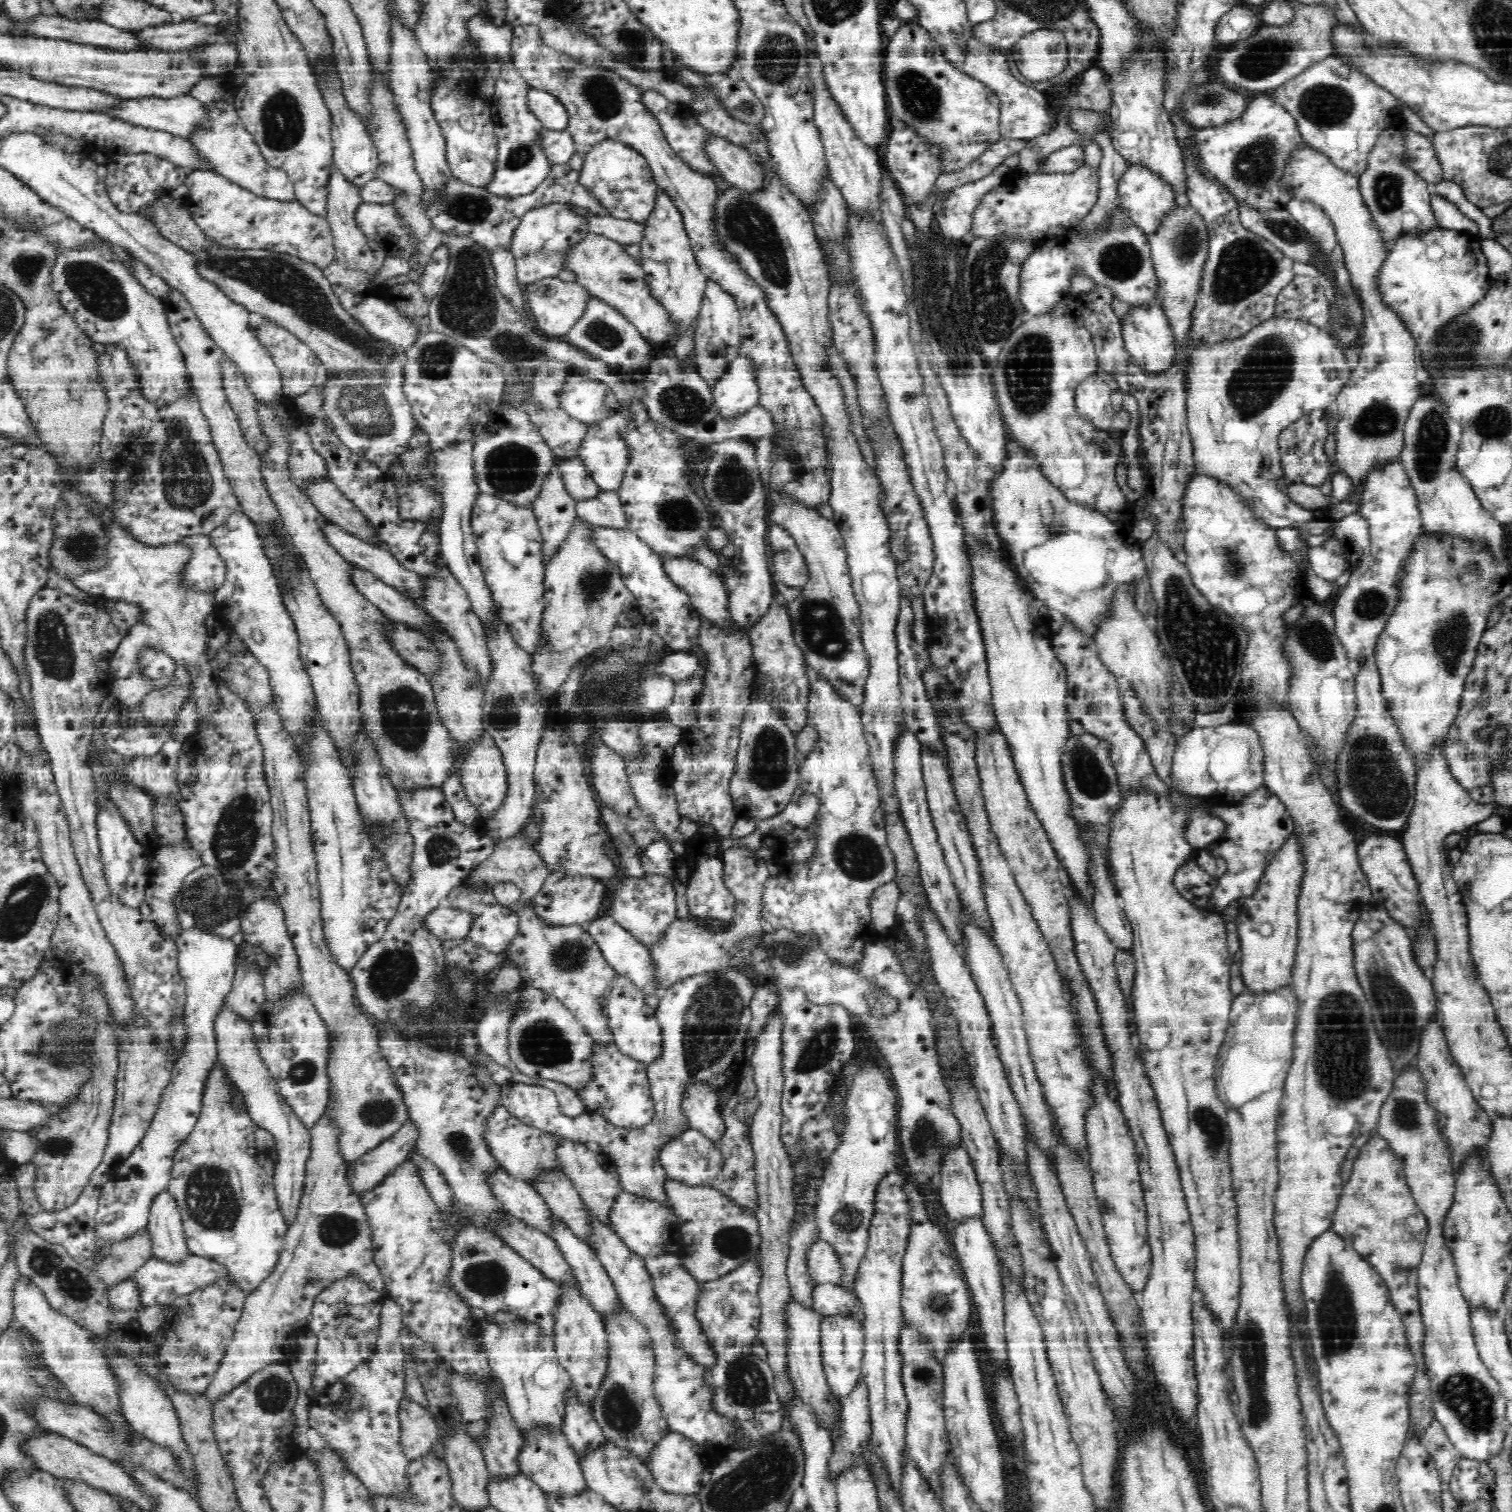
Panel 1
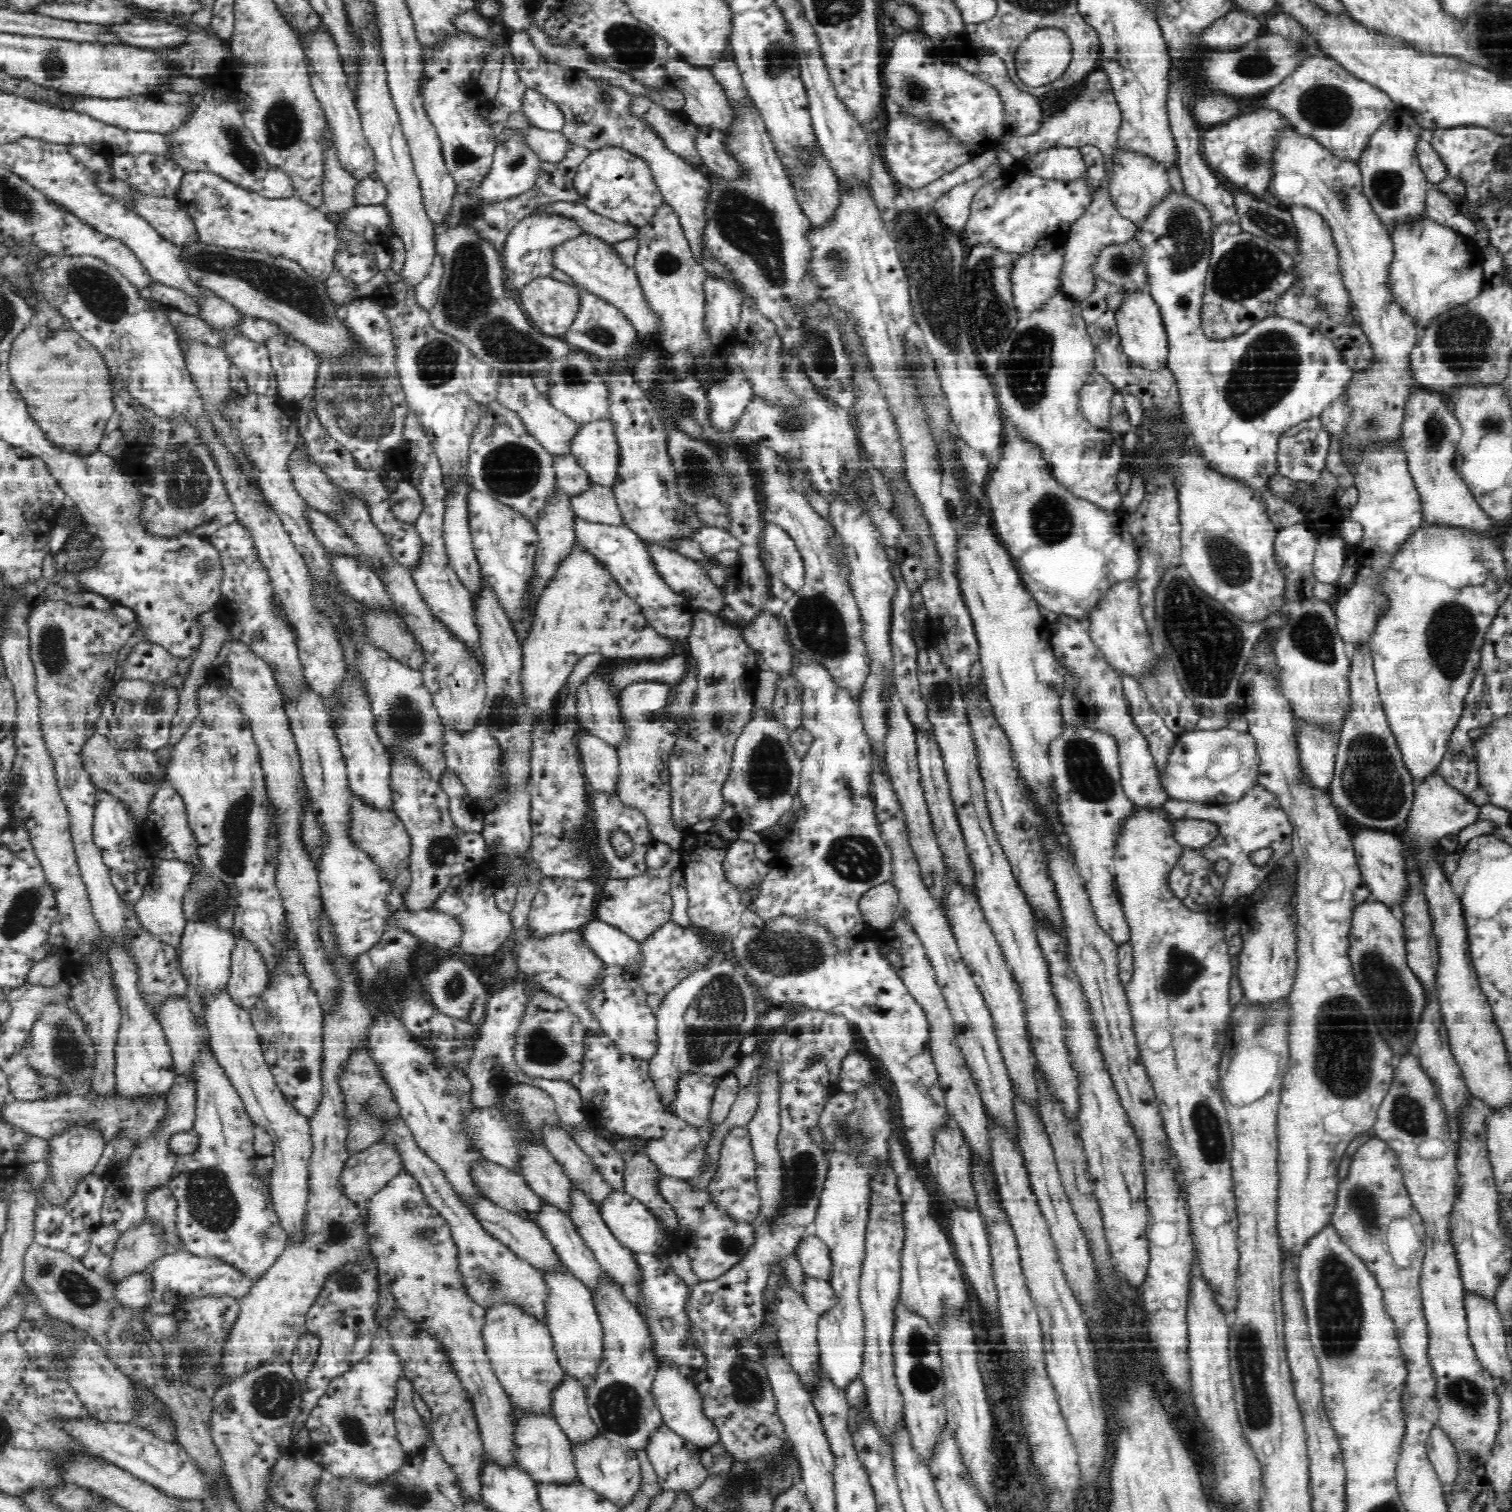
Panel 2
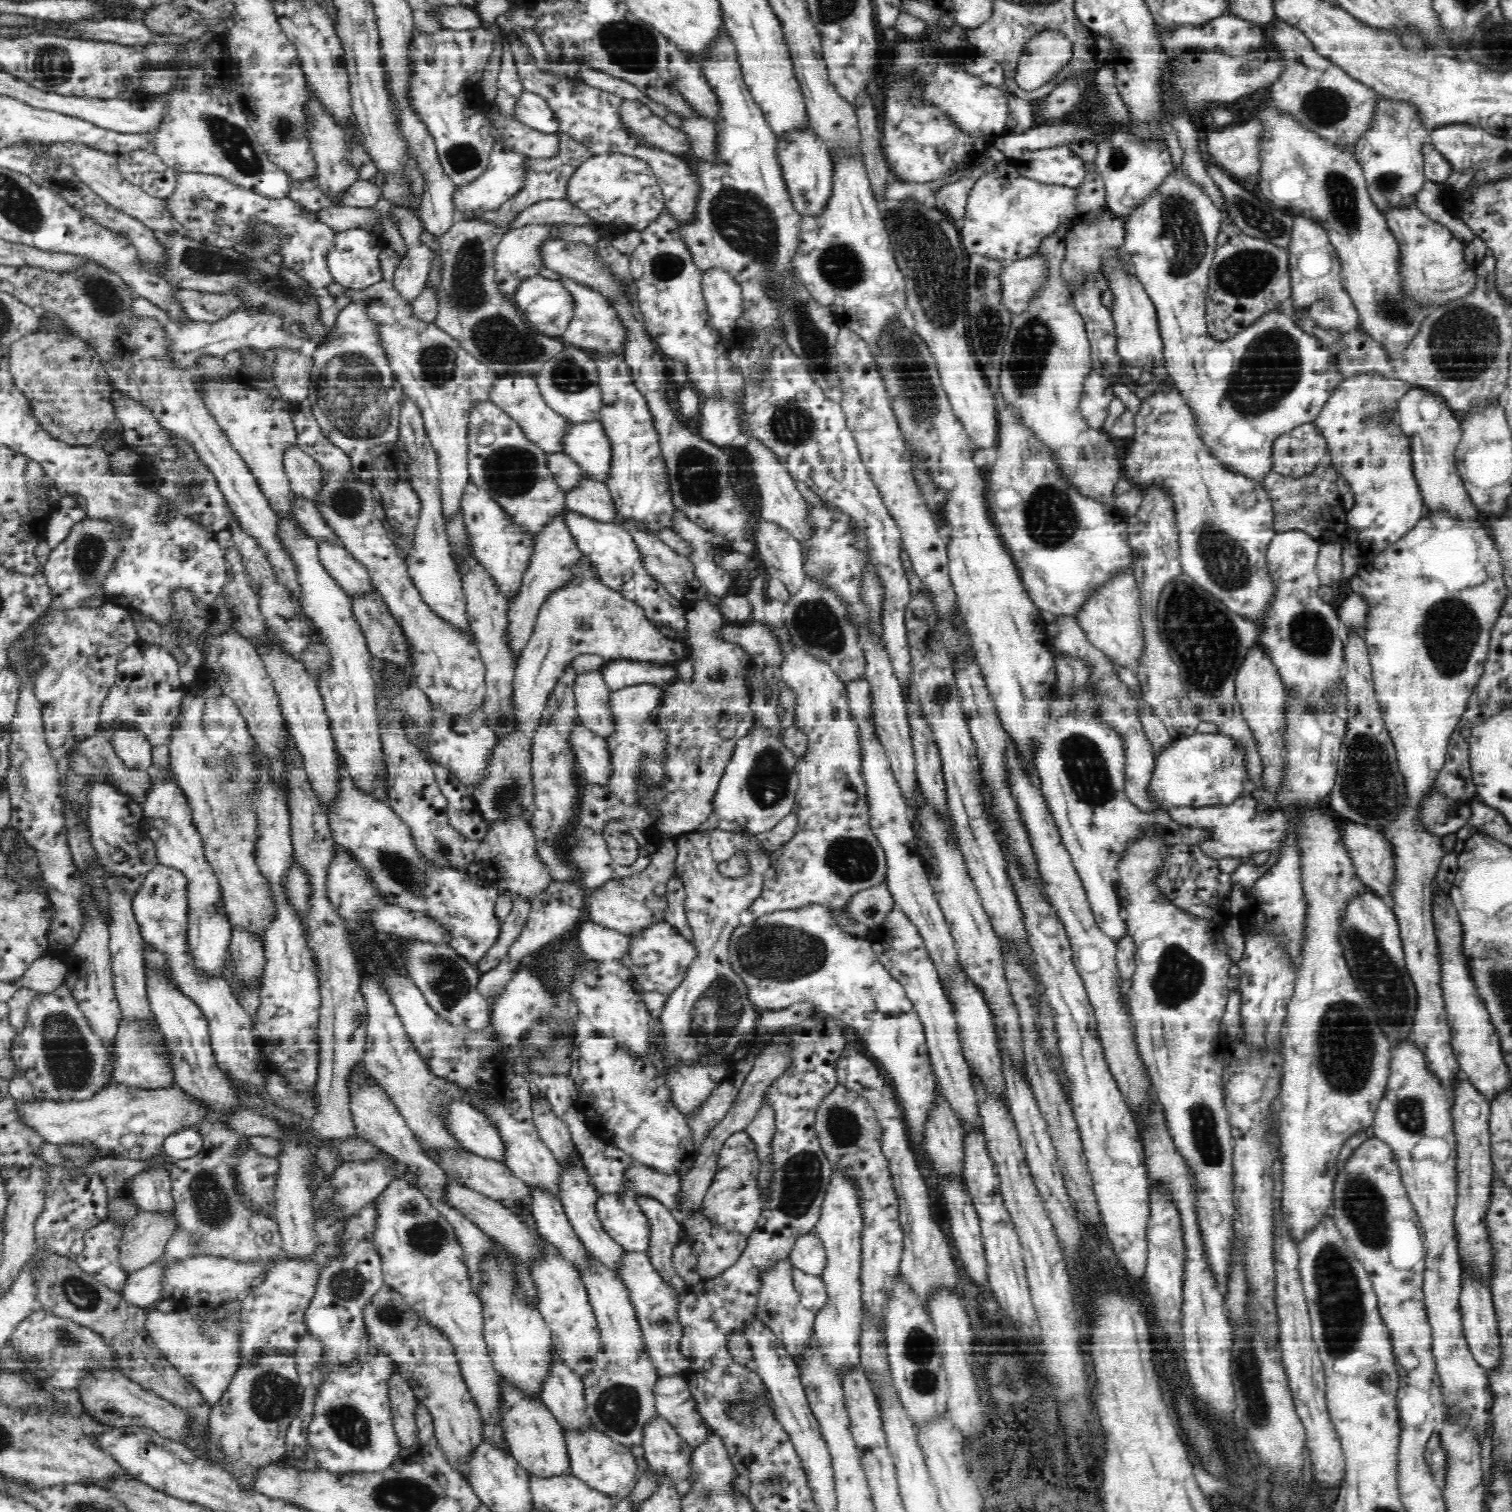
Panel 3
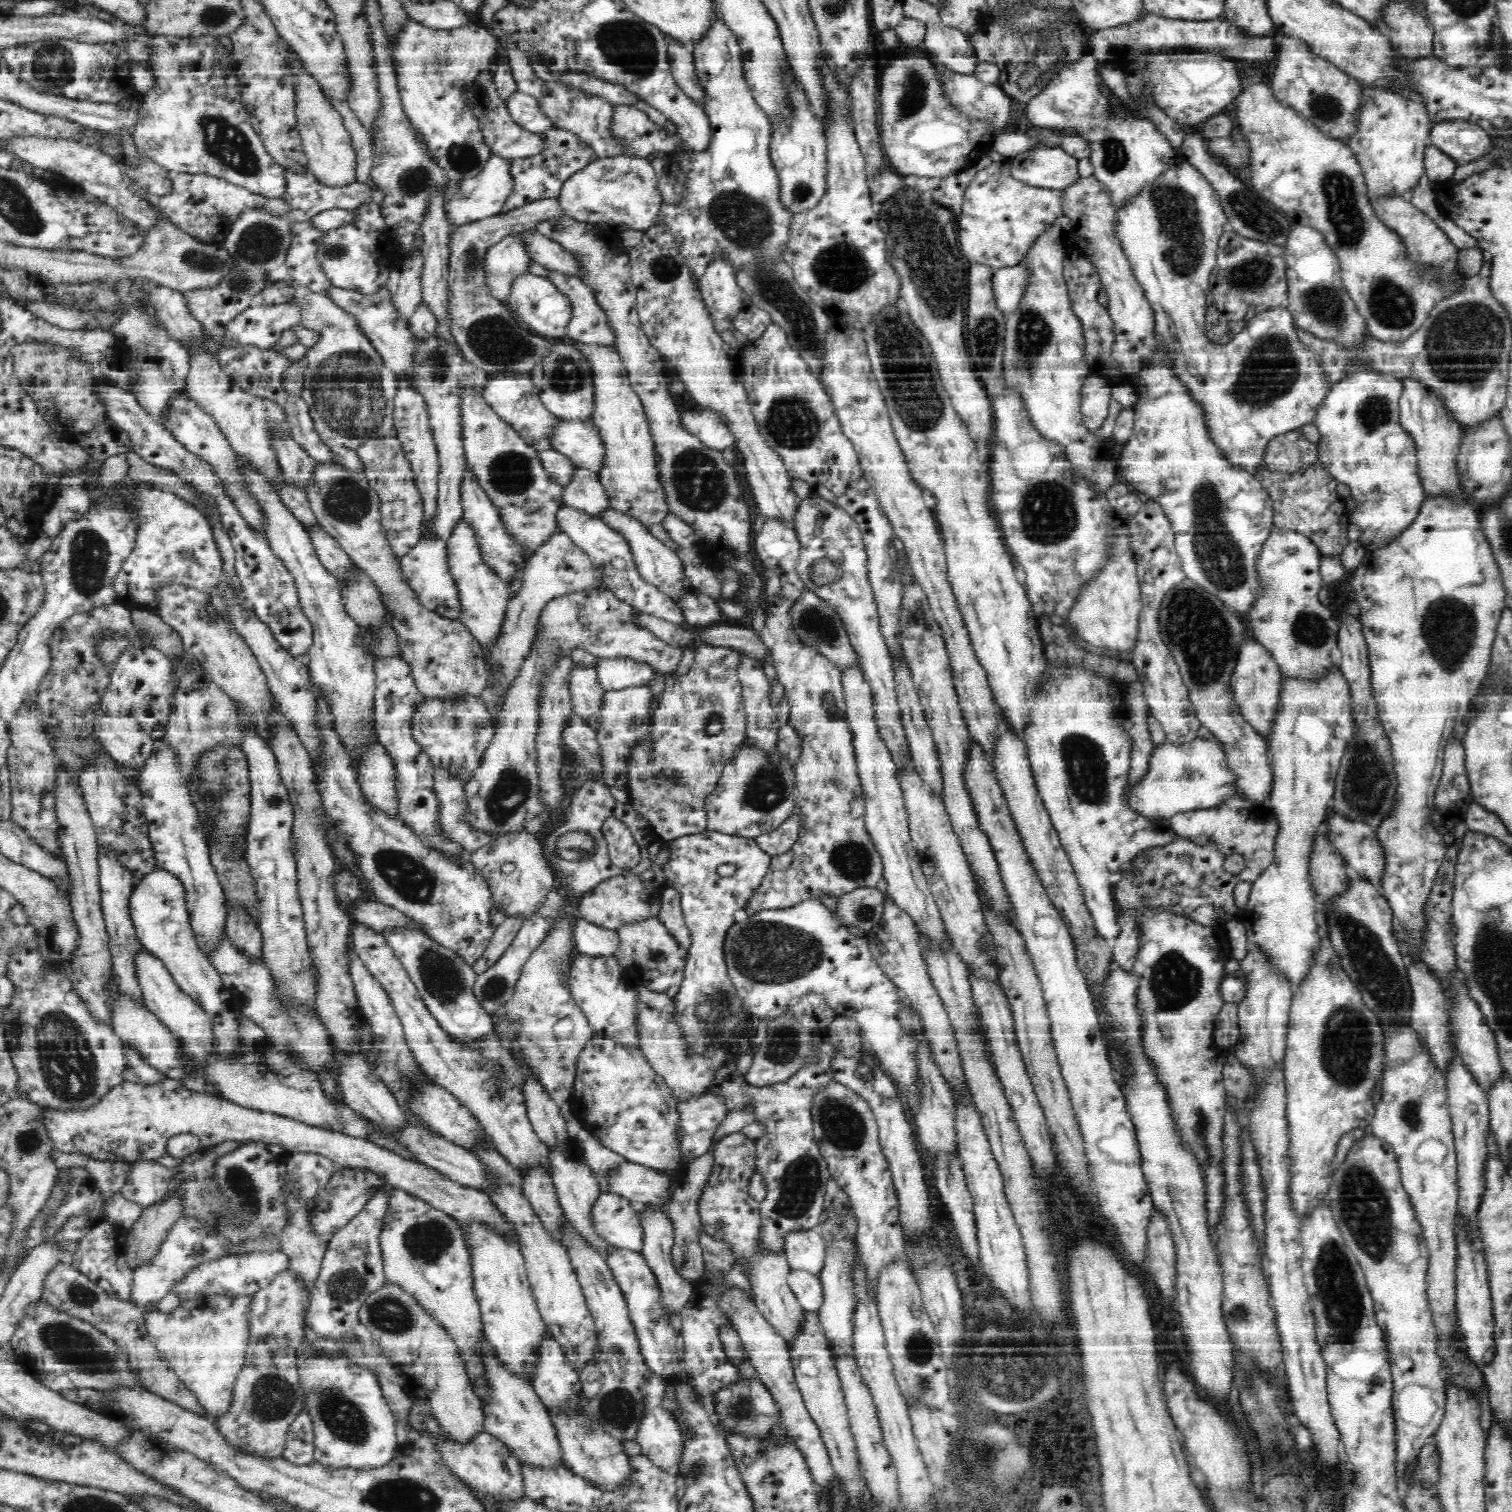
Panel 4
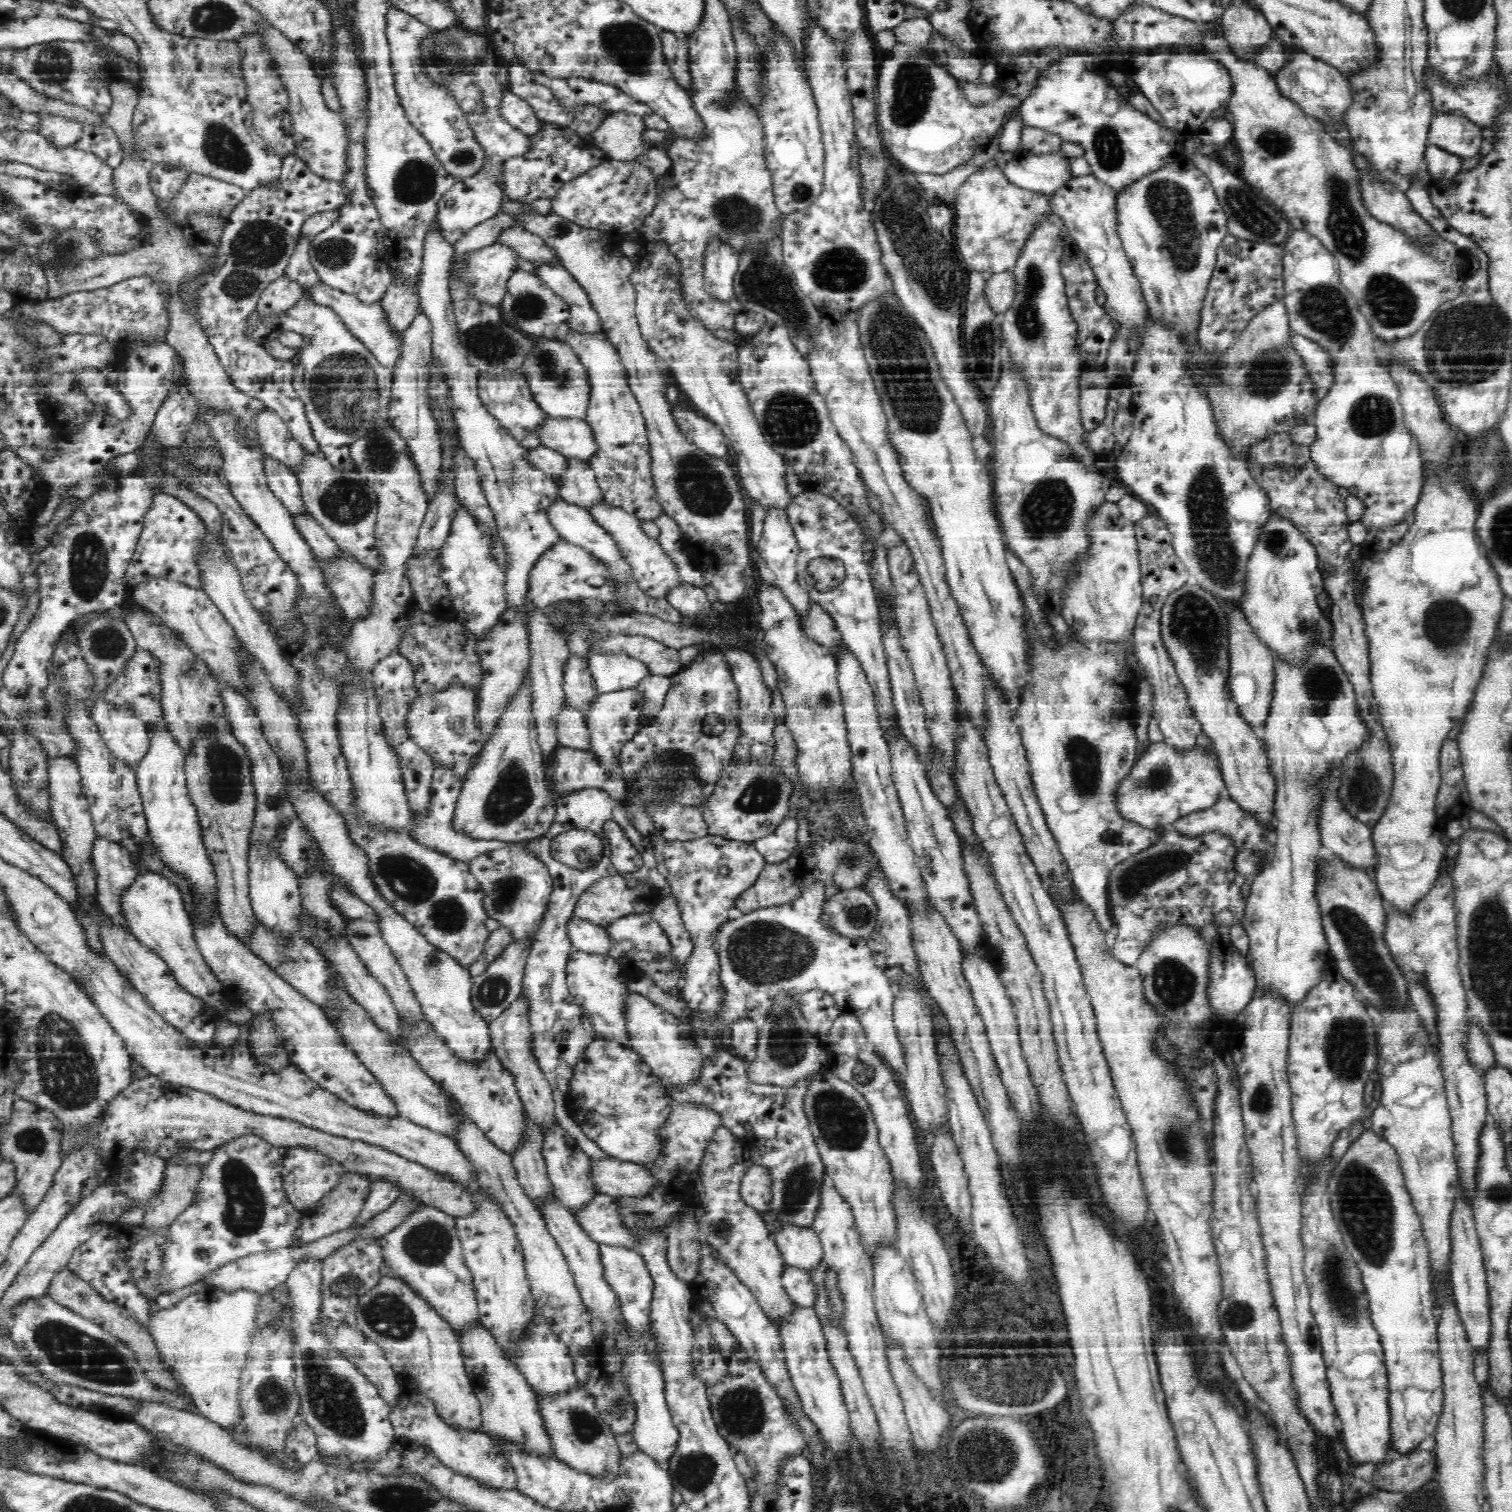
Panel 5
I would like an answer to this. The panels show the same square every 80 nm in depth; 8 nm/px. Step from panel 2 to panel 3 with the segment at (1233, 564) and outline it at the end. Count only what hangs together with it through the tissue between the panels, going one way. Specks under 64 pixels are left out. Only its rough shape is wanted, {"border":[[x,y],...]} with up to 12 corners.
{"border":[[1172,392],[1142,401],[1124,476],[1175,502],[1182,572],[1260,620],[1281,587],[1258,483]]}

